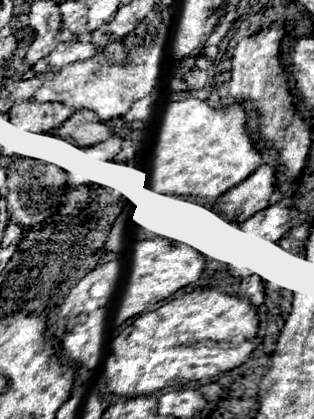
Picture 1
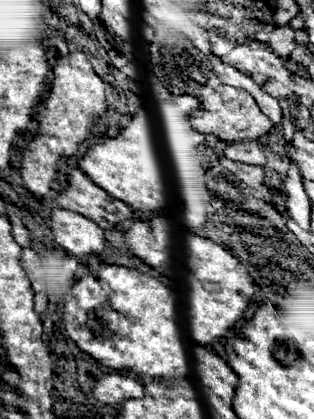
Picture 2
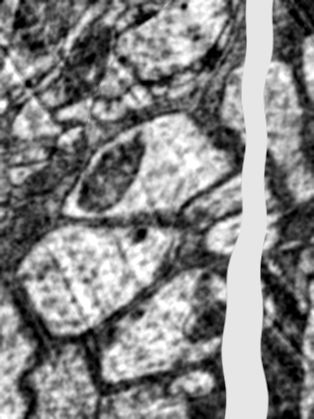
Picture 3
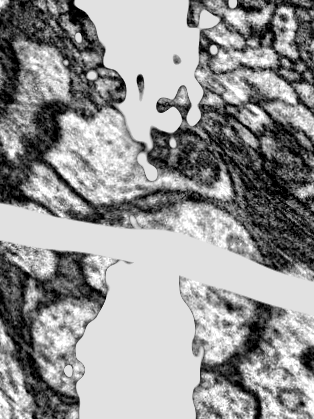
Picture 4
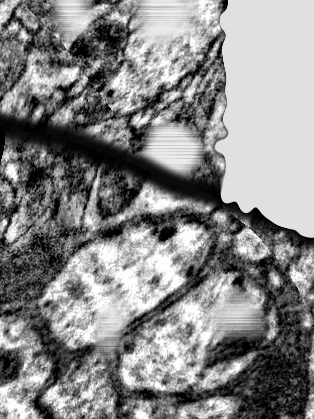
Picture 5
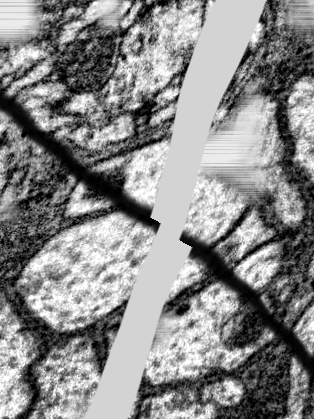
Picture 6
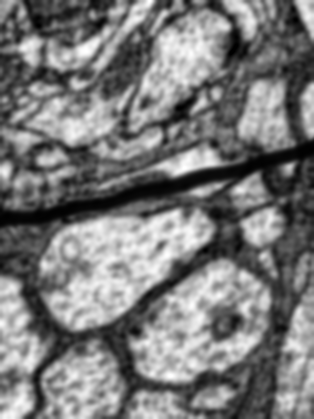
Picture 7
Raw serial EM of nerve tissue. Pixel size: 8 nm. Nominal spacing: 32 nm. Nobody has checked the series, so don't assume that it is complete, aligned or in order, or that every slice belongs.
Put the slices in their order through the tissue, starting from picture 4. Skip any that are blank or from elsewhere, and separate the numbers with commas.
4, 1, 7, 2, 6, 3, 5

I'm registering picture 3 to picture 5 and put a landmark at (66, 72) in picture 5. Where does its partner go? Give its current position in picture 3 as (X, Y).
(42, 60)

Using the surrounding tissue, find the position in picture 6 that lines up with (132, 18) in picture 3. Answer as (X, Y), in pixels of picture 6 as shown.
(136, 13)

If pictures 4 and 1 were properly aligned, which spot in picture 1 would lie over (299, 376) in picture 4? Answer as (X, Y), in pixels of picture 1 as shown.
(15, 399)

